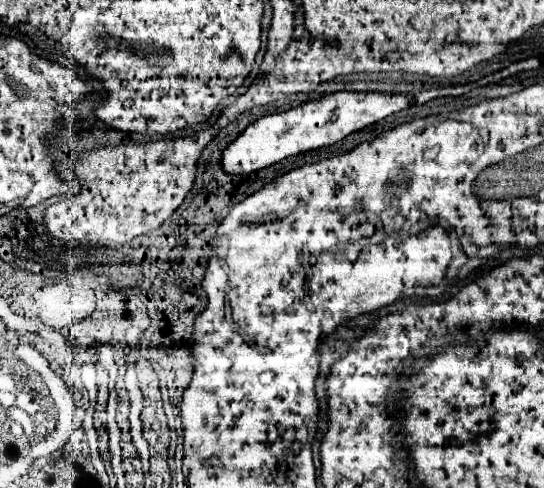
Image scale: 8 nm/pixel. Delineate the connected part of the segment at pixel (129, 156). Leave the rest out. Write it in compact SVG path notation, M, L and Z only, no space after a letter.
M128 143L120 147L102 147L84 153L82 161L74 165L82 183L82 193L68 197L68 201L54 203L46 209L44 225L63 241L81 244L124 248L138 235L156 231L186 199L192 185L190 177L184 181L156 181L156 175L146 171L146 143Z

